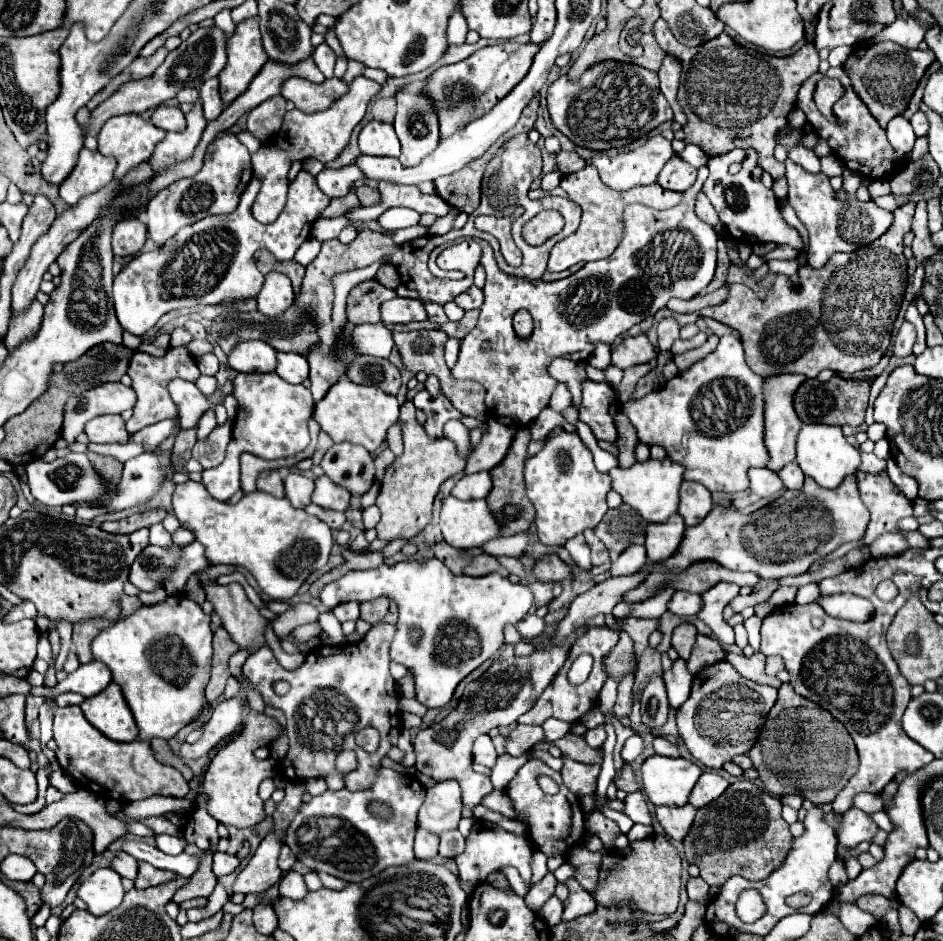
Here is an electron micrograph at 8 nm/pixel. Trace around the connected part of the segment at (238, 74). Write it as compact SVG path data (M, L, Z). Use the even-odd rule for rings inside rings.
M259 16L239 22L235 34L227 40L227 64L219 74L219 90L225 106L245 92L267 60L261 44Z

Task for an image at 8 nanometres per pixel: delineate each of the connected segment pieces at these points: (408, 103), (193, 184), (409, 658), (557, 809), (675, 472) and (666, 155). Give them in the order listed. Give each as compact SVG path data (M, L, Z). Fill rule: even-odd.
M397 90L395 132L401 142L399 162L403 166L417 166L439 144L439 116L431 108L431 98L423 90Z
M235 134L217 136L207 148L203 170L197 176L171 184L149 202L145 212L149 238L153 238L157 246L163 246L171 236L175 236L187 224L193 224L207 216L233 212L239 204L239 196L243 194L251 178L253 178L251 154L247 152L247 148L243 148L243 144L235 138Z
M435 558L427 560L425 564L381 564L363 572L347 572L347 576L327 584L319 594L319 600L327 610L333 610L341 602L365 602L379 596L389 596L399 606L391 660L413 670L417 700L427 708L441 708L449 704L459 682L503 646L503 626L523 620L533 602L533 594L527 586L513 584L499 572L479 578L465 574L455 576ZM411 626L419 626L423 630L423 638L417 646L409 640Z
M539 758L529 760L523 768L517 770L515 778L509 782L509 786L505 790L507 790L507 796L511 798L515 810L529 820L527 822L529 840L545 856L557 856L557 854L565 856L569 852L569 848L575 846L577 842L581 842L581 838L585 836L585 814L581 810L579 798L571 790L567 790L563 786L561 774L555 772L555 770L551 770L543 760L539 760ZM535 774L549 774L559 784L559 792L555 796L545 794L539 788L539 784L535 782Z
M669 458L665 460L645 460L635 462L631 468L613 468L609 474L613 478L613 490L621 494L623 502L635 508L645 522L665 522L679 506L679 486L683 482L685 468Z
M657 134L631 152L593 156L589 162L599 170L599 176L607 186L613 190L629 190L633 186L653 184L671 156L671 142Z

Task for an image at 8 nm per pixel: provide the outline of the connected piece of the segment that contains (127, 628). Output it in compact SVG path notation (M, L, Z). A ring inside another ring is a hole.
M173 594L153 606L141 606L131 616L117 620L113 626L101 630L93 640L93 658L107 664L113 682L117 682L123 690L123 696L133 712L133 718L139 728L139 740L151 738L173 738L183 726L193 722L197 714L207 704L205 686L211 676L211 656L213 656L213 630L211 616L201 610L197 602L187 598L185 594ZM185 670L191 670L185 682Z

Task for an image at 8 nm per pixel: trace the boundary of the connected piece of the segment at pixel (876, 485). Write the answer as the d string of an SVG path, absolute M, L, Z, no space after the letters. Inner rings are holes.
M857 472L855 476L859 494L871 512L871 522L863 536L863 542L871 544L885 532L899 532L897 520L903 516L913 516L913 504L895 488L885 472L877 476Z

